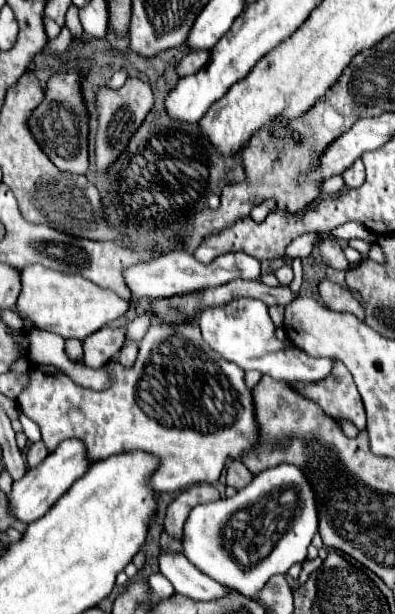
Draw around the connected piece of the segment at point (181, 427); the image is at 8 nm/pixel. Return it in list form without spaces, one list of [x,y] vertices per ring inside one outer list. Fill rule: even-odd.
[[[157,322],[151,324],[151,328],[141,340],[135,366],[123,368],[121,364],[115,362],[111,364],[111,372],[113,372],[113,386],[103,392],[93,392],[93,390],[77,386],[69,376],[65,376],[55,366],[31,366],[29,370],[31,382],[19,394],[17,402],[21,406],[21,412],[39,424],[43,442],[49,452],[53,452],[67,438],[77,438],[85,442],[89,462],[105,460],[107,456],[123,454],[123,452],[135,452],[135,450],[149,452],[155,458],[159,458],[159,468],[149,478],[149,486],[157,494],[161,494],[161,492],[179,492],[187,486],[201,484],[201,482],[209,482],[209,484],[217,482],[227,458],[239,458],[241,452],[257,444],[253,400],[251,400],[251,392],[245,388],[245,382],[243,382],[245,372],[239,366],[223,360],[217,352],[213,352],[203,342],[197,322],[177,324],[177,326],[167,326],[167,324],[157,324]],[[147,370],[159,372],[159,382],[163,382],[161,386],[167,386],[165,398],[173,398],[173,406],[179,416],[175,426],[167,428],[159,424],[157,420],[149,418],[137,404],[137,384],[143,380],[143,374]]]

